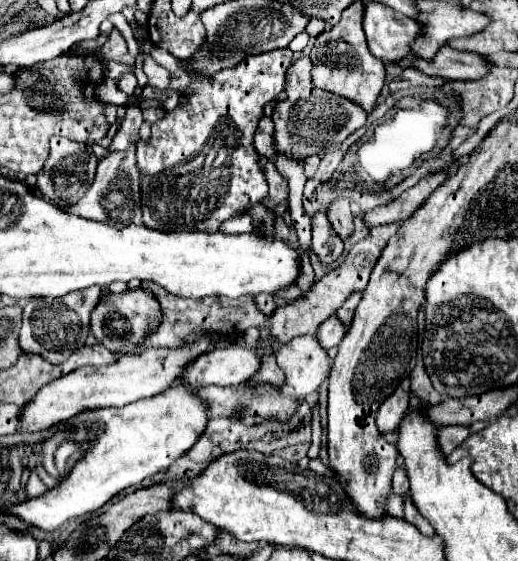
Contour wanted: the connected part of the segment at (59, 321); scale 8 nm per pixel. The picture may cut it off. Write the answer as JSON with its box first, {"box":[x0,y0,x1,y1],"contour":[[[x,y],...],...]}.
{"box":[20,285,102,365],"contour":[[[94,285],[90,289],[68,293],[64,297],[44,297],[44,299],[28,301],[22,313],[22,329],[20,329],[22,351],[42,355],[44,359],[56,365],[68,359],[70,353],[84,347],[86,337],[90,333],[90,313],[98,305],[100,297],[102,297],[102,289]]]}

